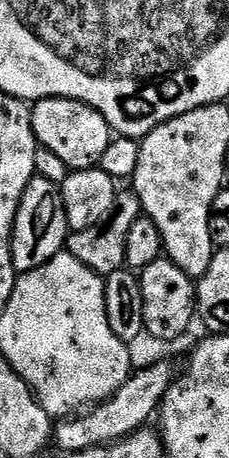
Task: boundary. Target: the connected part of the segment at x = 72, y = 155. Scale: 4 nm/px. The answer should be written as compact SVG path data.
M40 98L33 103L30 123L38 145L56 152L71 171L92 170L101 163L112 137L110 125L88 104L71 98Z

